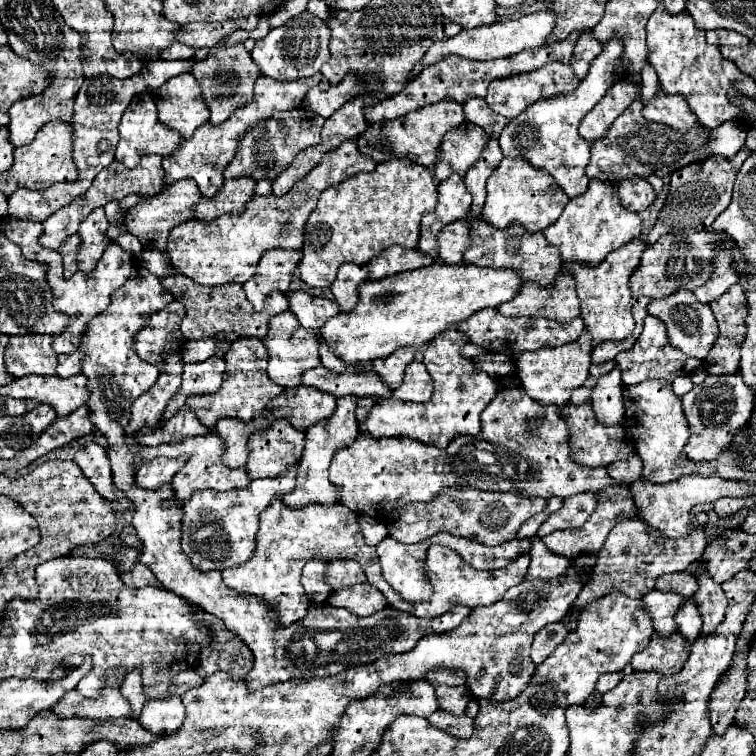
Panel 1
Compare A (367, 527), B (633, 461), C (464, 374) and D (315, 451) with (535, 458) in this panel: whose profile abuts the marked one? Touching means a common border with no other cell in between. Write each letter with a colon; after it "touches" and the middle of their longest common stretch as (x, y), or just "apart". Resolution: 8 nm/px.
A: touches (369, 516)
B: touches (612, 477)
C: touches (414, 439)
D: touches (330, 464)

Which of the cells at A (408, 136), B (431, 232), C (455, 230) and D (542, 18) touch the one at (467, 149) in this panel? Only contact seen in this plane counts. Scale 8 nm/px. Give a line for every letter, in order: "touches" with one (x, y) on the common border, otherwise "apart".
A: touches (443, 141)
B: touches (451, 176)
C: apart
D: apart

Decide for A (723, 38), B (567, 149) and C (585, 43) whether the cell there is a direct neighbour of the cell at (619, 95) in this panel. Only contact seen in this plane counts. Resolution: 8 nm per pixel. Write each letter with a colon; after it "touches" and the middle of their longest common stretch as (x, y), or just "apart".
A: apart
B: touches (592, 108)
C: apart

